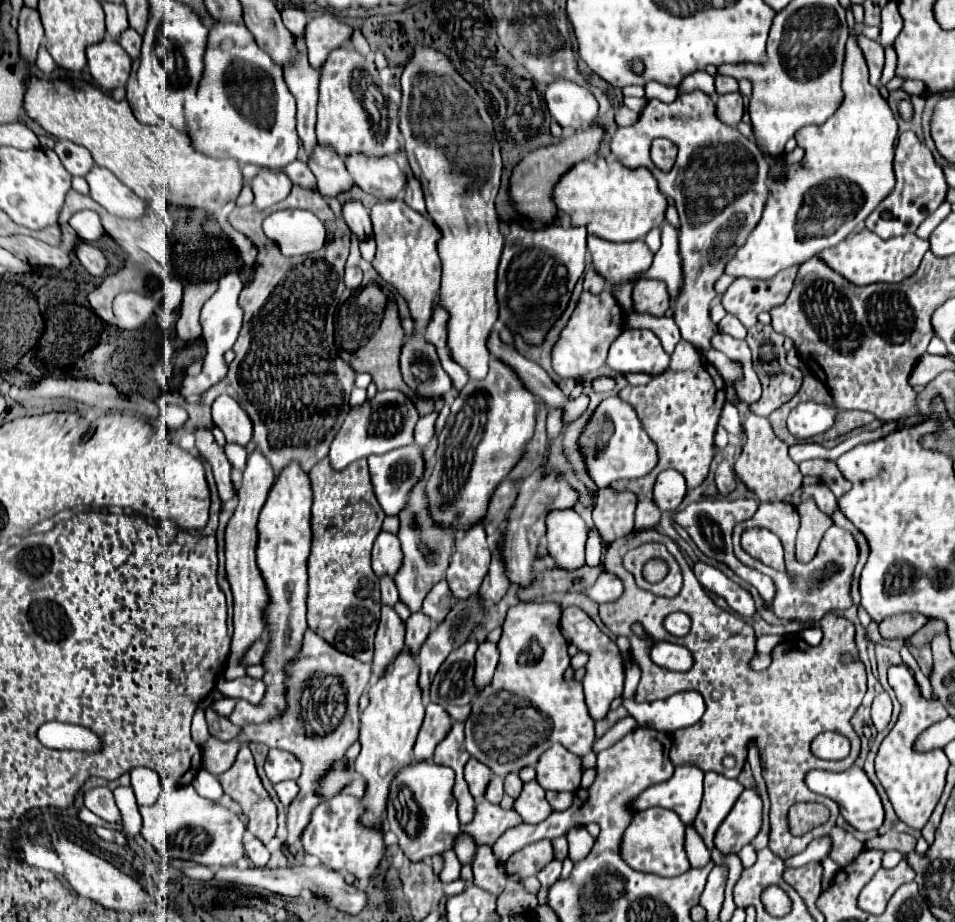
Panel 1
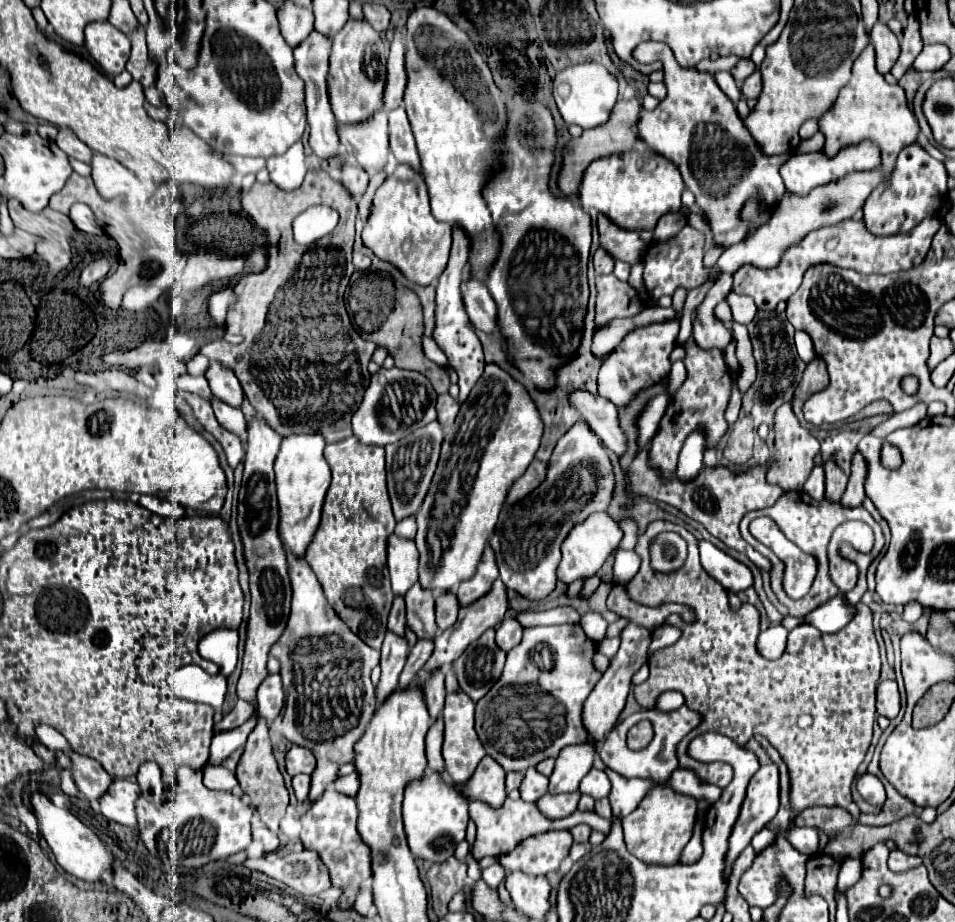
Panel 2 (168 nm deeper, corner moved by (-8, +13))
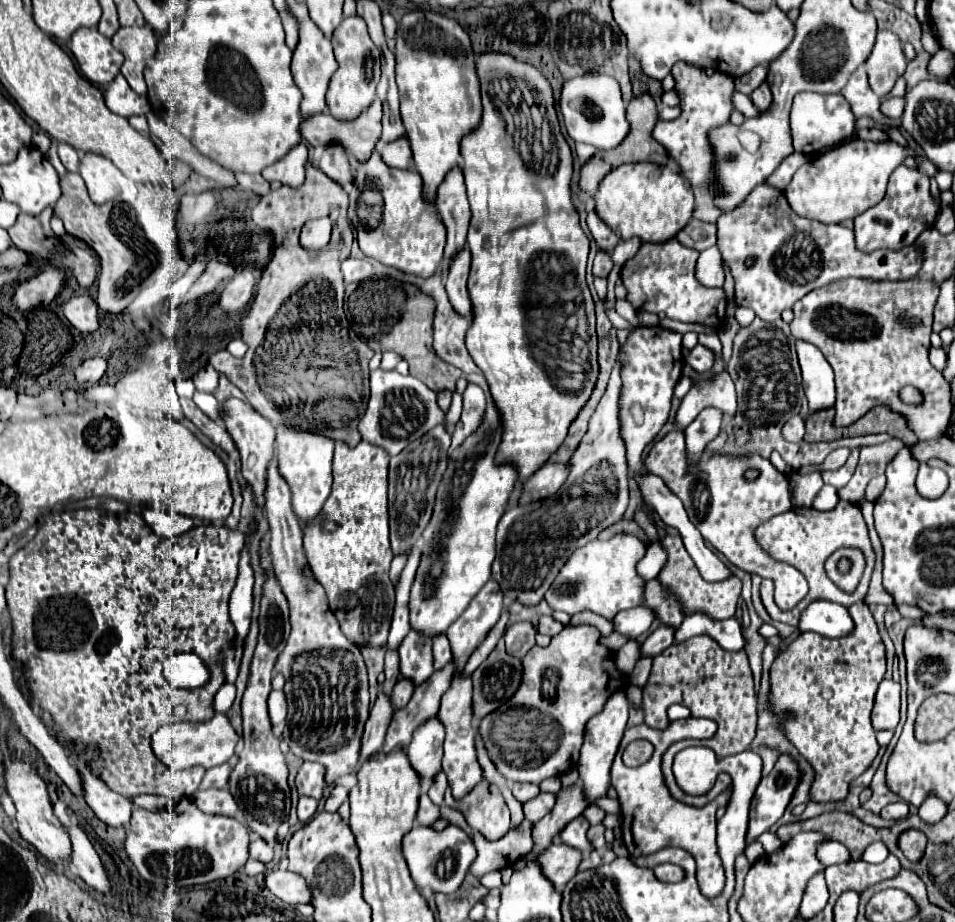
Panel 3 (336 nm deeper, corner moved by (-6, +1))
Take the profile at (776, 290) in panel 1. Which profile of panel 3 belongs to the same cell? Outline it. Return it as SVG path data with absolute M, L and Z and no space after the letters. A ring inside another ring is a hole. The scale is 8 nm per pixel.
M767 183L753 189L739 209L719 217L717 247L735 281L737 305L753 309L763 321L779 319L783 309L791 309L811 289L837 279L909 279L921 269L921 251L917 247L861 253L855 247L851 229L799 217L789 207L783 191ZM749 257L753 257L753 265L747 265Z

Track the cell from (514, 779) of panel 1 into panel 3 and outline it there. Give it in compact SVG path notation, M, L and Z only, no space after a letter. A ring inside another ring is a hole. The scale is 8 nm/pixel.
M539 793L535 799L531 799L523 805L525 819L529 823L535 823L535 821L543 819L553 809L553 805L555 805L555 795L553 793Z

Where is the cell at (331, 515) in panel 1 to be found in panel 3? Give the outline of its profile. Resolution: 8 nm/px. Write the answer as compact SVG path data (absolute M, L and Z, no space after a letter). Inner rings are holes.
M337 441L333 459L333 491L321 513L303 527L303 547L307 561L317 581L327 591L331 611L335 613L341 631L351 641L367 647L381 647L387 643L395 605L395 587L389 581L393 551L389 545L388 467L389 455L385 449L379 449L367 441L361 441L357 447L347 447L343 441Z

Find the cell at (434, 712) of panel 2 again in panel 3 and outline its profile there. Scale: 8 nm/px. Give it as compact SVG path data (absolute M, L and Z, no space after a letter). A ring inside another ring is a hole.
M433 717L413 733L413 741L407 747L407 757L421 777L423 791L429 789L431 781L435 779L435 773L441 771L443 739L445 727L441 725L441 721L437 721L437 717Z

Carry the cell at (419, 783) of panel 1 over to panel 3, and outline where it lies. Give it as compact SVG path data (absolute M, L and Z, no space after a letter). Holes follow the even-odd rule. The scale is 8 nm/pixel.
M417 825L403 839L403 855L417 887L429 887L435 893L455 893L455 889L459 889L463 883L471 863L475 861L477 851L471 837L455 825L449 825L441 833L433 831L431 827Z

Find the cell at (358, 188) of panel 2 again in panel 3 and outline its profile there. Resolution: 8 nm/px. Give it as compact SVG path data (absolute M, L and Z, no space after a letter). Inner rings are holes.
M337 141L327 145L327 149L323 151L323 157L319 161L319 167L323 169L325 175L329 175L333 181L341 183L343 187L349 187L353 183L353 169L349 165L347 153Z

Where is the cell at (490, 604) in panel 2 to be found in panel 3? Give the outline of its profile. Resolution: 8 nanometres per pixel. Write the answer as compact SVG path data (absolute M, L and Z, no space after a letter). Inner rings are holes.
M449 663L441 671L433 673L427 683L423 683L419 689L415 689L407 707L393 713L391 725L387 729L383 753L391 753L391 749L407 749L407 745L411 743L413 731L427 719L437 715L439 701L441 701L443 693L449 689L453 673L455 673L453 663Z

